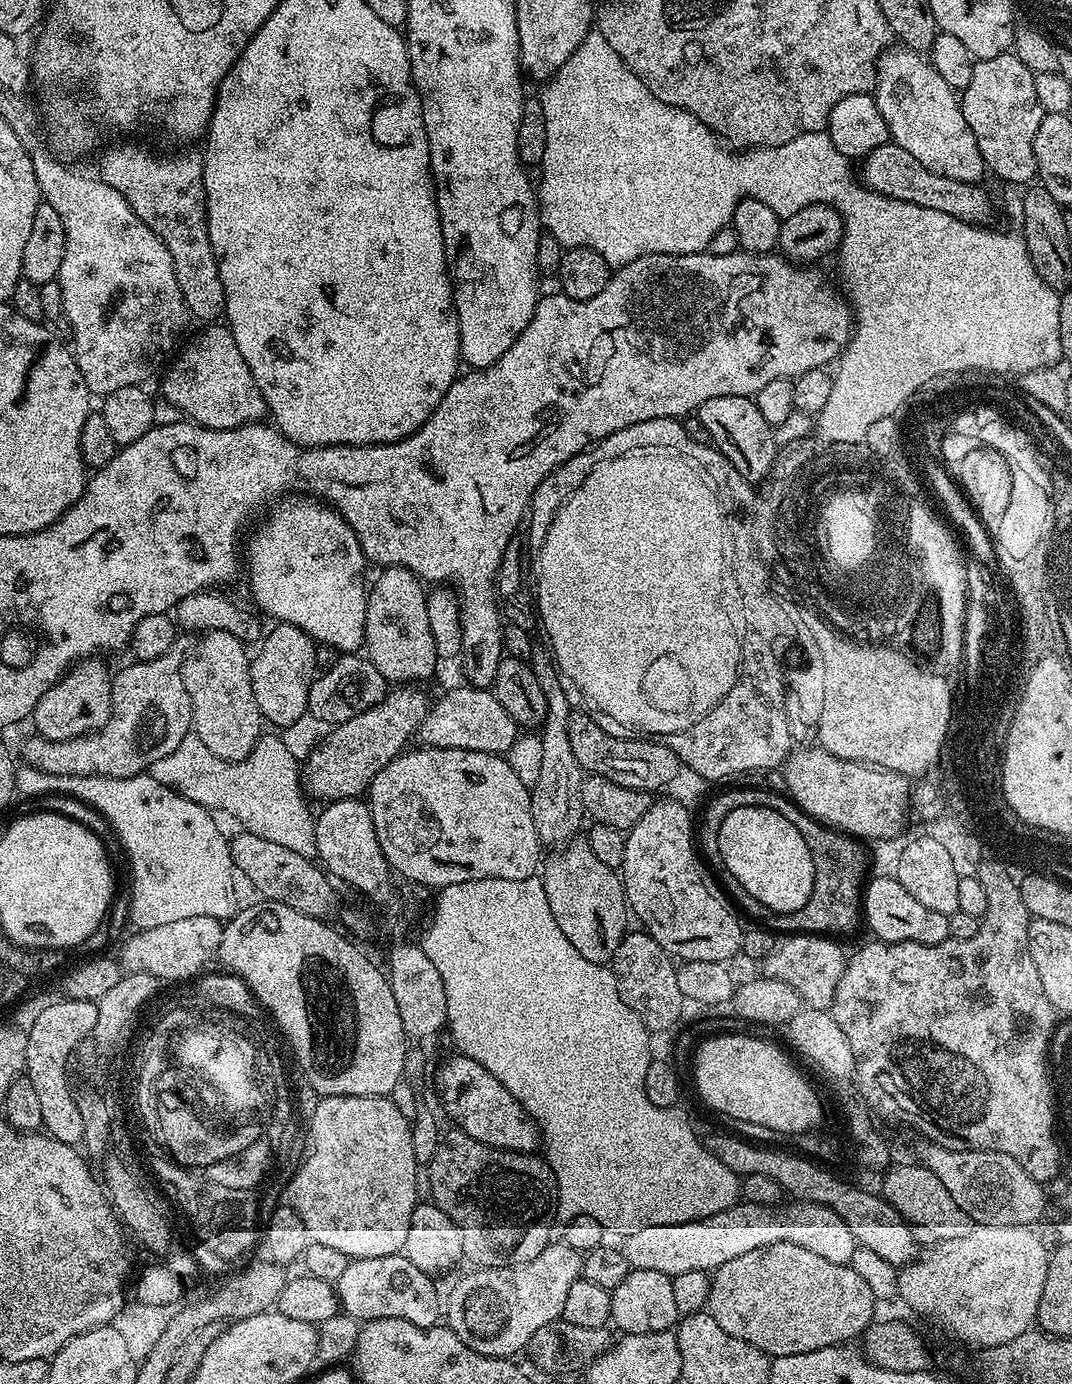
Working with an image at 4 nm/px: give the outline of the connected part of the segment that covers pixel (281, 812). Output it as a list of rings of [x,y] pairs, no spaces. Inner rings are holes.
[[[190,730],[186,738],[178,742],[178,747],[166,754],[166,758],[158,758],[147,773],[155,783],[174,790],[182,798],[233,816],[245,832],[266,838],[266,842],[275,842],[277,846],[286,846],[286,850],[294,850],[294,854],[316,856],[316,821],[310,816],[308,820],[309,801],[302,789],[302,768],[279,735],[261,735],[246,759],[229,762],[210,754],[202,738]]]

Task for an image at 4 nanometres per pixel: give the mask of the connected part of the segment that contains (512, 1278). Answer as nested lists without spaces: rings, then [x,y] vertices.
[[[550,1242],[534,1258],[525,1264],[509,1268],[479,1268],[470,1270],[466,1276],[452,1288],[452,1293],[446,1296],[446,1324],[452,1329],[470,1350],[483,1356],[498,1356],[501,1358],[515,1357],[515,1352],[523,1353],[527,1349],[534,1330],[542,1330],[550,1322],[561,1319],[566,1306],[566,1294],[570,1286],[582,1276],[582,1256],[572,1247],[563,1242]]]

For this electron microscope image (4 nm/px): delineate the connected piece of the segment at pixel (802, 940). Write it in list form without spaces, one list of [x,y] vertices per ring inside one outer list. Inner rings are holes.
[[[808,933],[783,935],[775,944],[774,950],[762,962],[763,975],[778,979],[797,991],[801,1001],[812,1009],[829,1011],[838,982],[847,964],[844,952],[835,939],[824,936],[811,936]]]

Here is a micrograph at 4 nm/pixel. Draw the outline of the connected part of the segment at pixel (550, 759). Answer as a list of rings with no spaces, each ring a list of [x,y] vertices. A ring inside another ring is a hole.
[[[533,647],[530,663],[534,670],[534,678],[538,678],[538,686],[542,686],[542,694],[546,694],[546,718],[538,732],[542,742],[542,770],[538,774],[538,782],[530,788],[534,830],[538,830],[541,845],[563,846],[579,833],[576,831],[580,828],[580,819],[585,819],[586,816],[582,806],[582,782],[586,773],[580,767],[578,758],[574,758],[574,750],[570,750],[568,733],[568,723],[574,705],[568,701],[569,689],[547,647]]]

